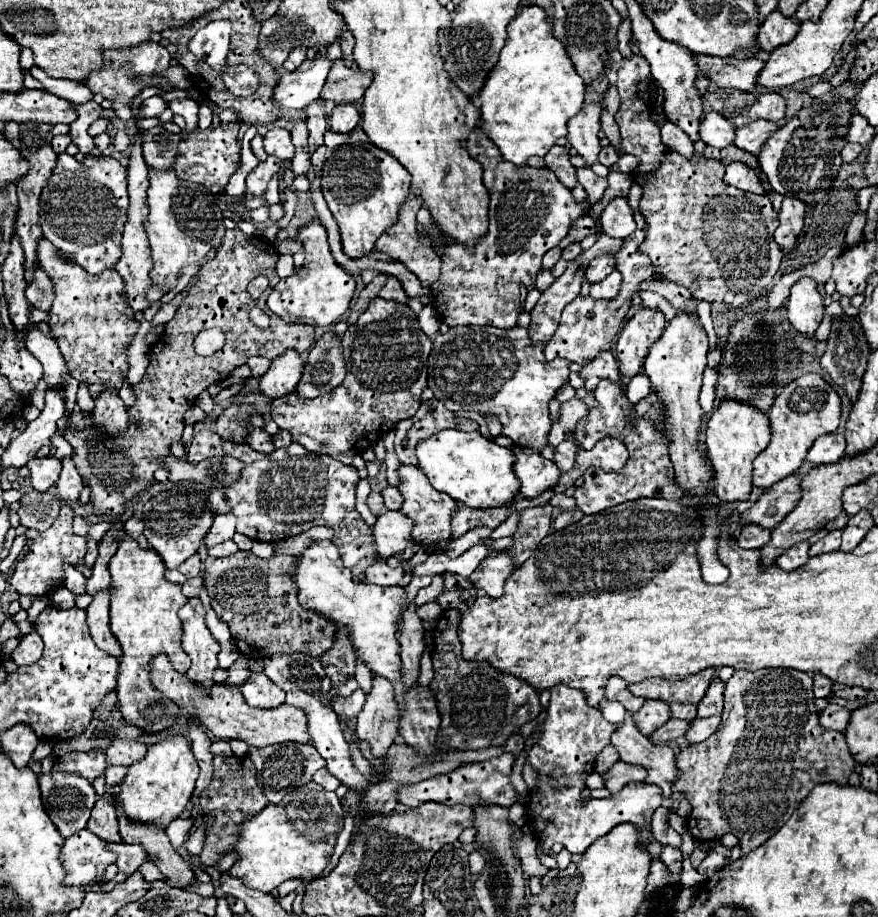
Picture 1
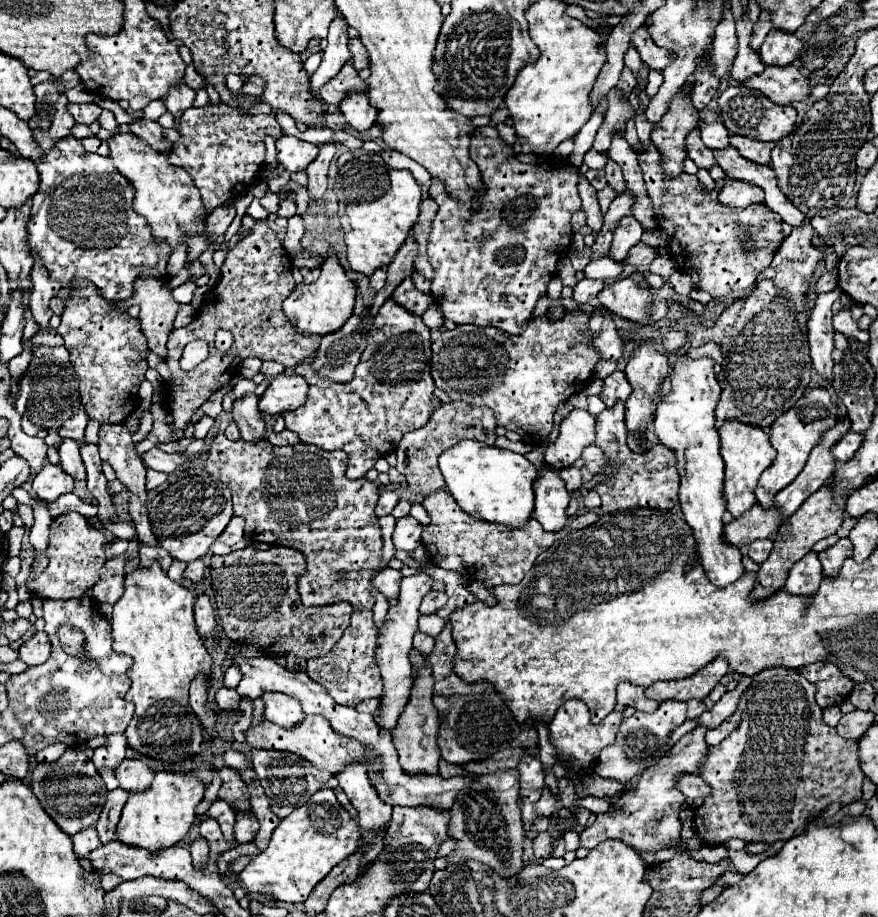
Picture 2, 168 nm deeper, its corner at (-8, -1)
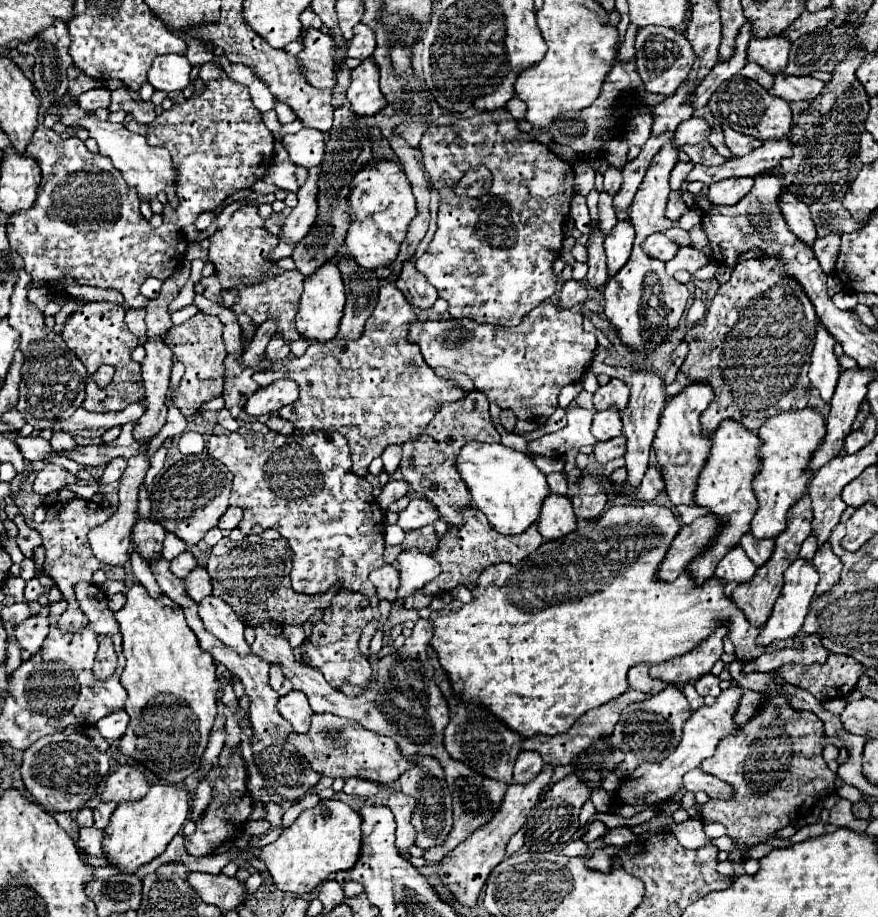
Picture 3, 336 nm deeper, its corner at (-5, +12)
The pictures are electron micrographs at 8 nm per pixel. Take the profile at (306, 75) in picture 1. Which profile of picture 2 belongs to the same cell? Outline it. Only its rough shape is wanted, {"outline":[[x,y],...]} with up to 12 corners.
{"outline":[[339,15],[329,25],[327,47],[309,75],[313,95],[349,59],[347,23]]}

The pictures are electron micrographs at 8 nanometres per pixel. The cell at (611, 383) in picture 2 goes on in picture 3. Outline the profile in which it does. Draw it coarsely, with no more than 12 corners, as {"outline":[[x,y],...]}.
{"outline":[[612,378],[594,392],[594,410],[628,406],[628,386]]}

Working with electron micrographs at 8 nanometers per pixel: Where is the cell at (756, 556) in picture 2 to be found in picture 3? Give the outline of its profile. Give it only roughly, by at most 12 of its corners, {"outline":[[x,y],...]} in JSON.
{"outline":[[744,534],[740,546],[756,566],[774,552],[774,540]]}

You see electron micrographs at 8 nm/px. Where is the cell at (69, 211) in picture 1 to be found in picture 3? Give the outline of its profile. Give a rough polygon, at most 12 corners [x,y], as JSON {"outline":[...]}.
{"outline":[[40,124],[36,204],[8,218],[30,286],[144,308],[188,244],[80,138]]}

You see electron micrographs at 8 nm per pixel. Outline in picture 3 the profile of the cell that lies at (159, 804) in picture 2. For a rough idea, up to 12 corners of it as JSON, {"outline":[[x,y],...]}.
{"outline":[[186,790],[122,802],[102,850],[122,874],[158,858],[188,820]]}

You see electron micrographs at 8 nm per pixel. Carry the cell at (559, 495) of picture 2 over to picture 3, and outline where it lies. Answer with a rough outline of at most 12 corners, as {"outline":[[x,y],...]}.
{"outline":[[550,494],[538,530],[544,540],[576,530],[572,502]]}

